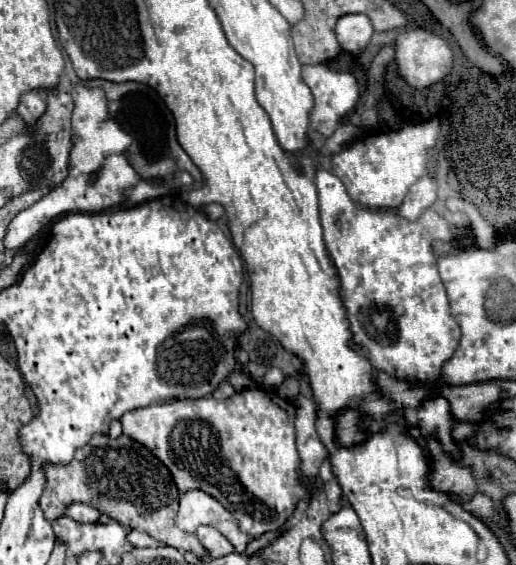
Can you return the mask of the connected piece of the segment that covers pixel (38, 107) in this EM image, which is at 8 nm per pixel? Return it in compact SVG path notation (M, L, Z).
M33 89L19 99L17 113L23 117L23 121L27 125L35 123L35 119L39 119L39 115L43 115L43 111L45 111L45 99L39 89Z

